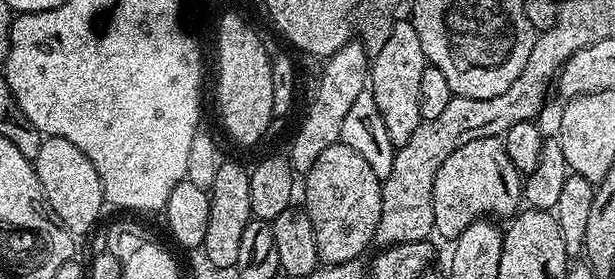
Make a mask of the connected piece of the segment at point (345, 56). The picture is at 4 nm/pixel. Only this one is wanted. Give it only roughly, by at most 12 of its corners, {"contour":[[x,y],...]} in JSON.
{"contour":[[349,40],[323,63],[316,99],[292,138],[303,176],[340,141],[342,120],[370,82]]}

